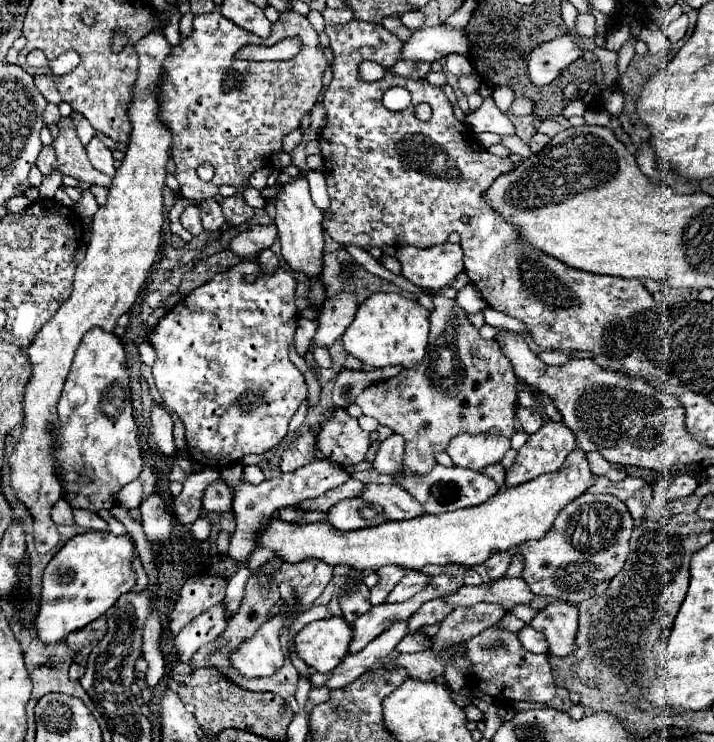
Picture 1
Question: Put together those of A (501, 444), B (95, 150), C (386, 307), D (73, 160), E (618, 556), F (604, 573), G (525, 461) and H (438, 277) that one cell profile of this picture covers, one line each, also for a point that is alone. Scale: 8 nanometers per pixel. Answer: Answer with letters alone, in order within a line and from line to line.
A
B
C
D
E F
G
H

